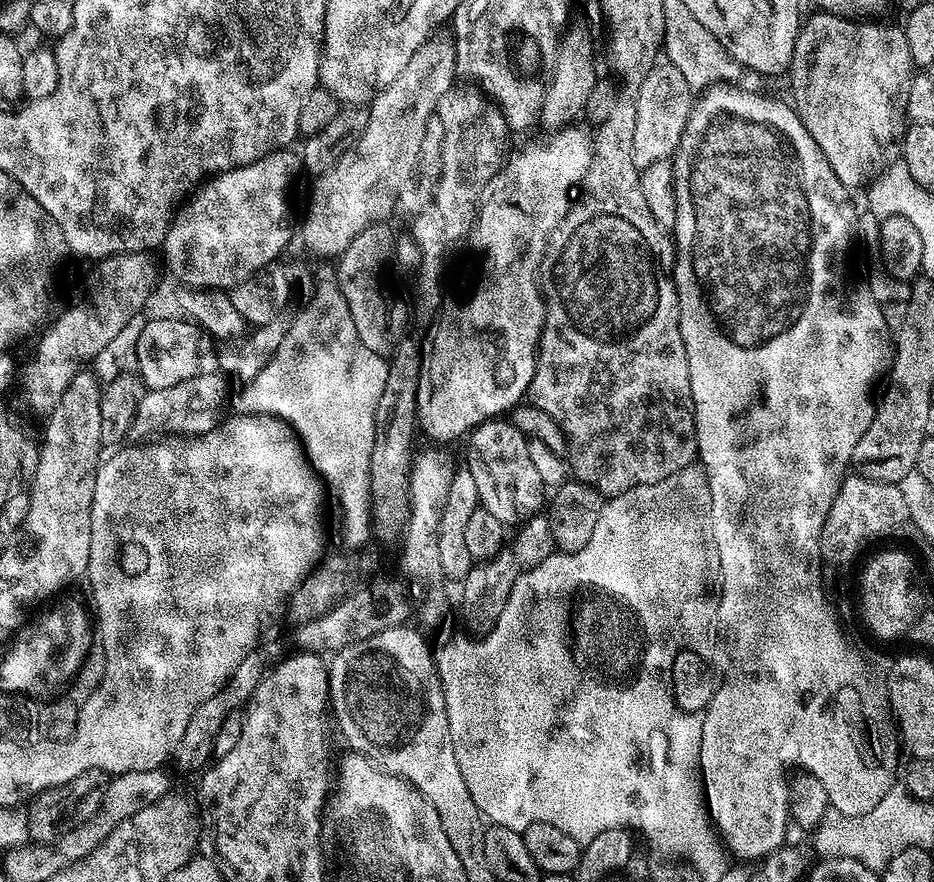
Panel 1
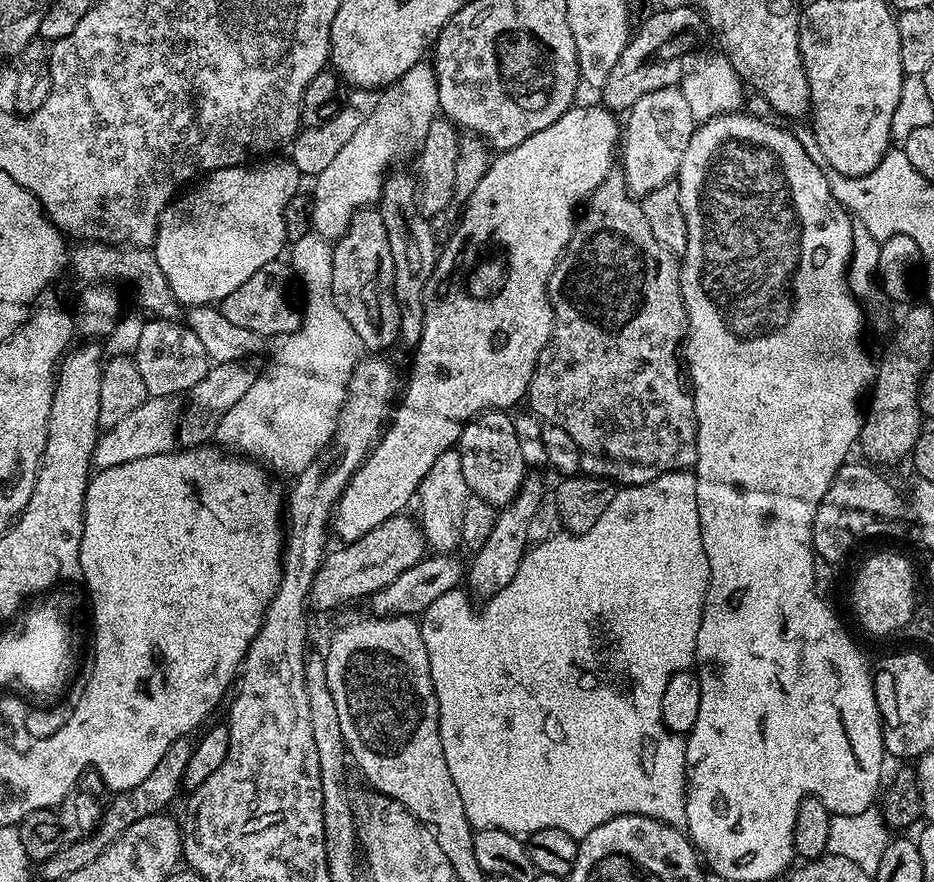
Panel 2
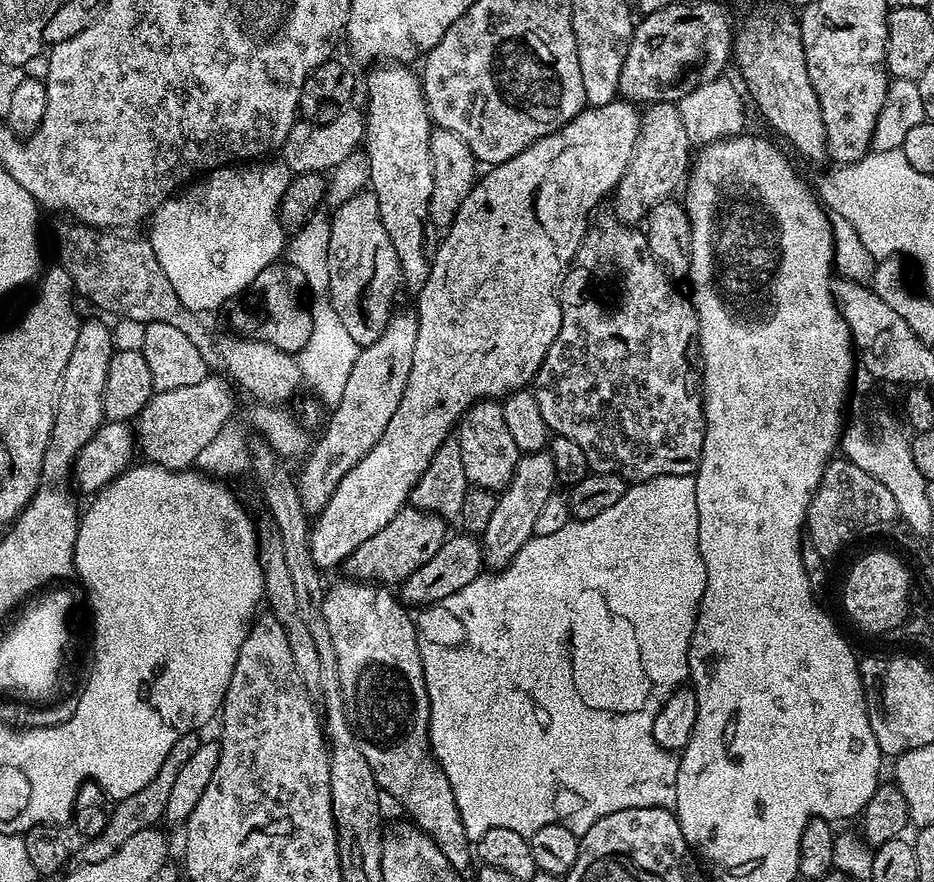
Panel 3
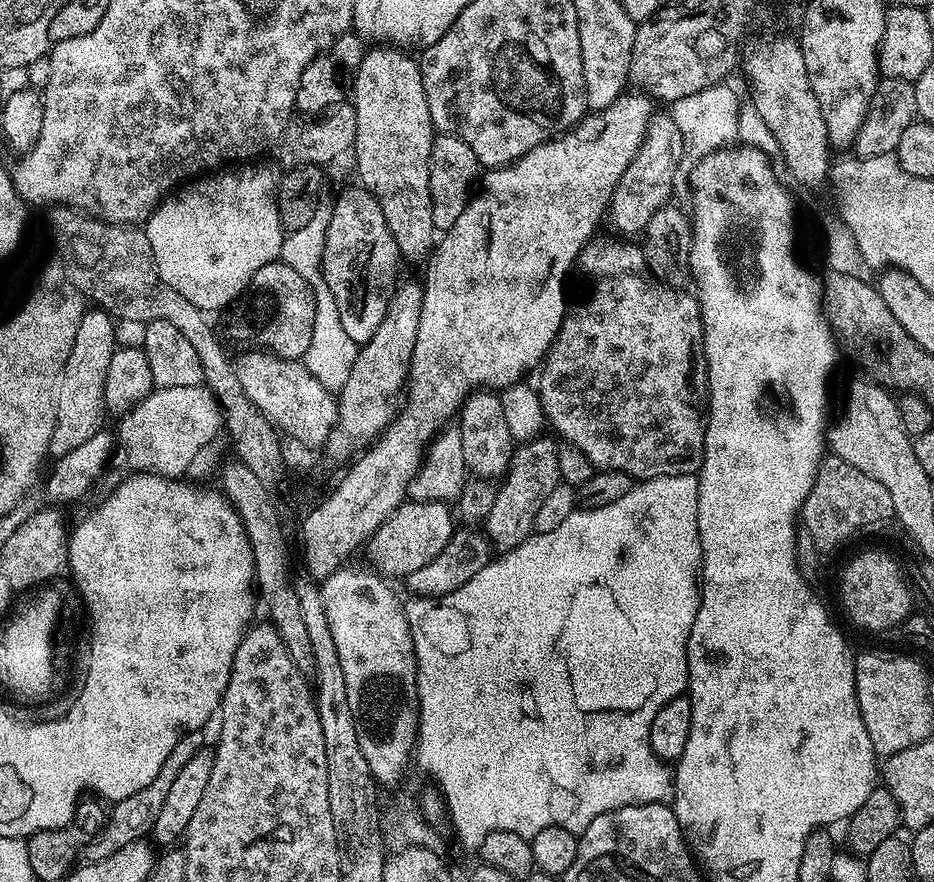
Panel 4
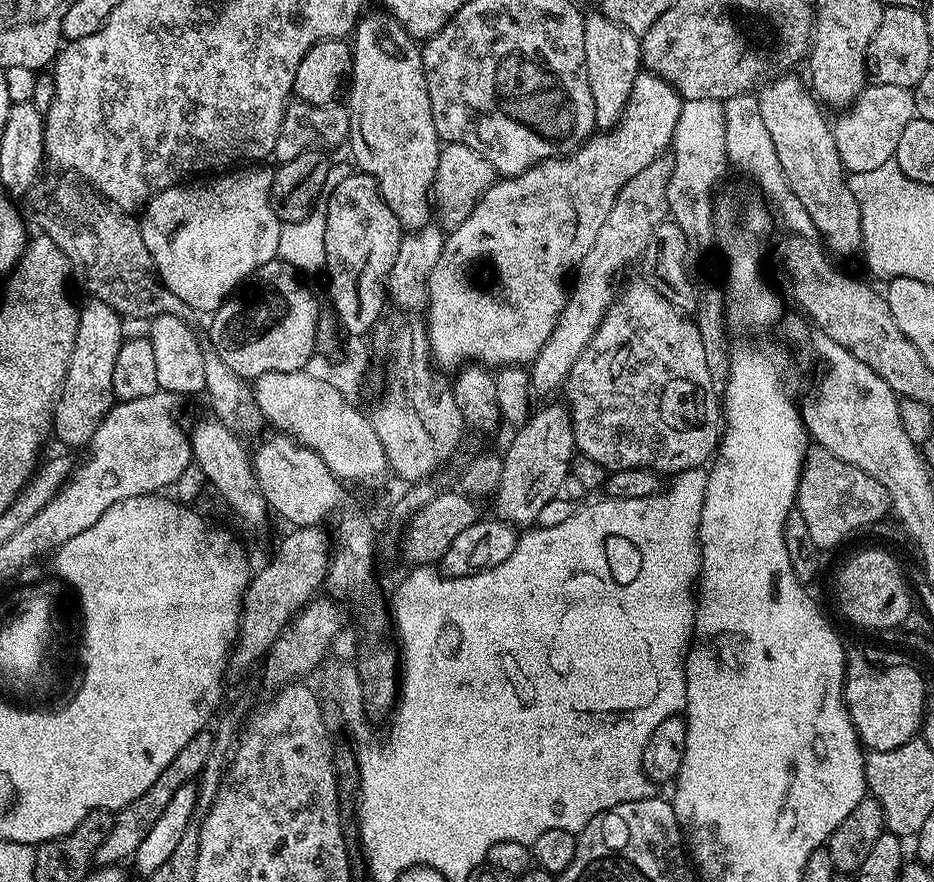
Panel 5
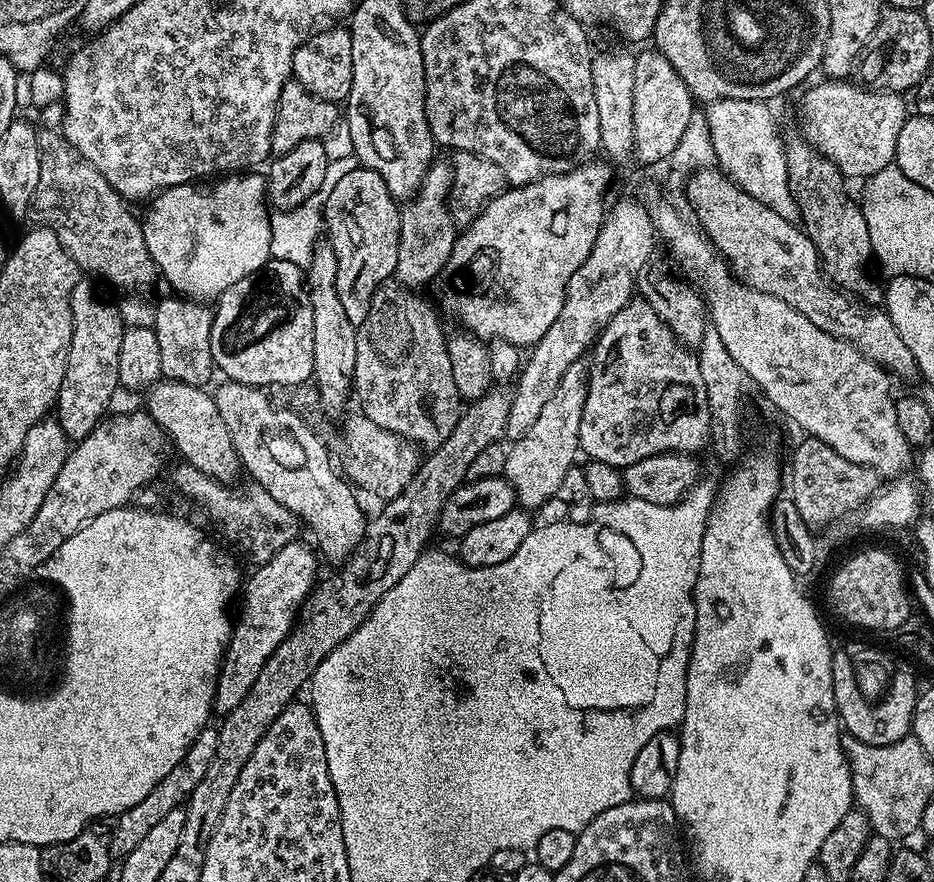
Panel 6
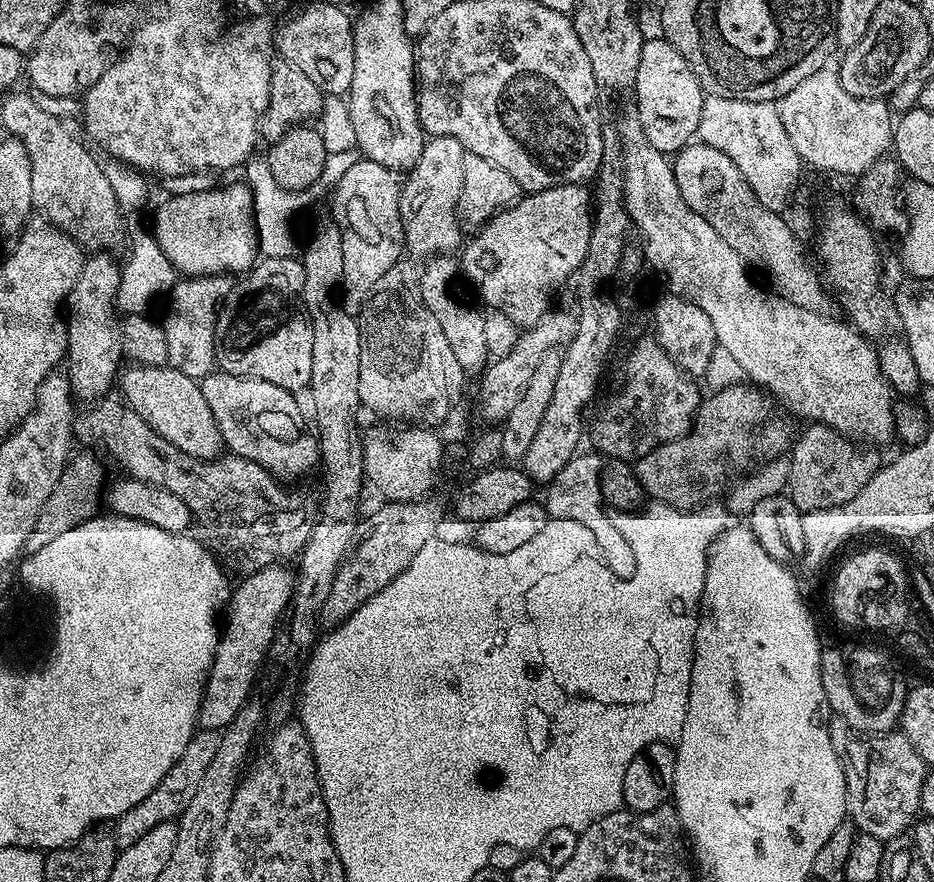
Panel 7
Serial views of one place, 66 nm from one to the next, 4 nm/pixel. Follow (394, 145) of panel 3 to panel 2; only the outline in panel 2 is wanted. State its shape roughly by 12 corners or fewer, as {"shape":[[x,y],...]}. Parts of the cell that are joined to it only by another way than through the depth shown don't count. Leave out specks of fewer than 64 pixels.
{"shape":[[389,175],[378,201],[400,311],[399,347],[415,350],[438,240],[418,180]]}

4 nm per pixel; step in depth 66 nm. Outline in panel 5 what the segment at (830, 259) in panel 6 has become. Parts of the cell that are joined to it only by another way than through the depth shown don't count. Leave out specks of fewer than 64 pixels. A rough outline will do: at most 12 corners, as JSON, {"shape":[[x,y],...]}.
{"shape":[[803,79],[758,99],[786,182],[827,251],[861,218],[825,109]]}

